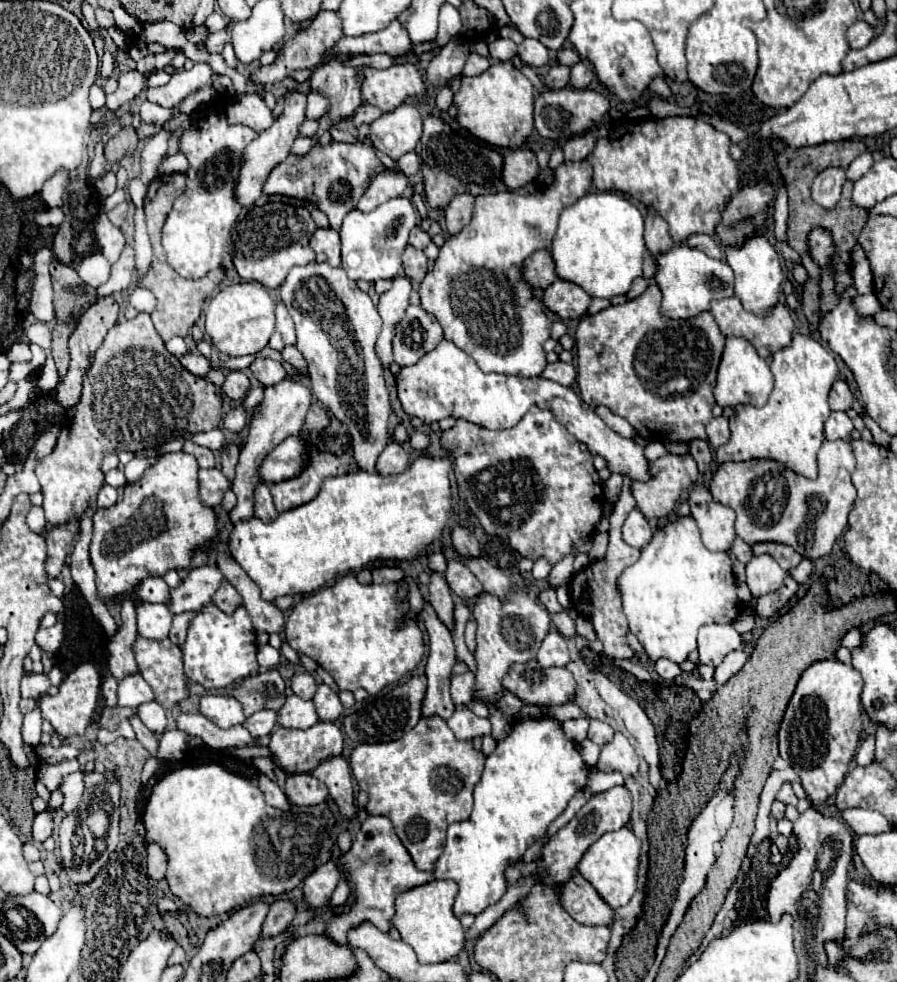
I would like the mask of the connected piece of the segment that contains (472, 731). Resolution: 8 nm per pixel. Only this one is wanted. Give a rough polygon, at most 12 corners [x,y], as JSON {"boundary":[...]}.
{"boundary":[[469,708],[455,710],[447,726],[459,740],[487,736],[491,722]]}

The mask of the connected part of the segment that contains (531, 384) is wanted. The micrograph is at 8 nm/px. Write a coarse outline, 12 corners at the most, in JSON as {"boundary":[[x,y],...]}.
{"boundary":[[449,340],[395,376],[405,414],[487,430],[547,408],[611,472],[649,480],[643,446],[547,378],[485,374]]}

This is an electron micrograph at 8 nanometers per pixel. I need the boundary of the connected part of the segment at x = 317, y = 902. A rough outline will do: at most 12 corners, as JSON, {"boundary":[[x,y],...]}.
{"boundary":[[335,860],[303,882],[303,898],[313,908],[329,904],[341,870]]}

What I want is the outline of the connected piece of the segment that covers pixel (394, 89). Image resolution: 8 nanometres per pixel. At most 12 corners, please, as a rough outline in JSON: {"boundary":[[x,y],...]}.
{"boundary":[[415,64],[365,68],[363,102],[383,112],[425,92]]}

